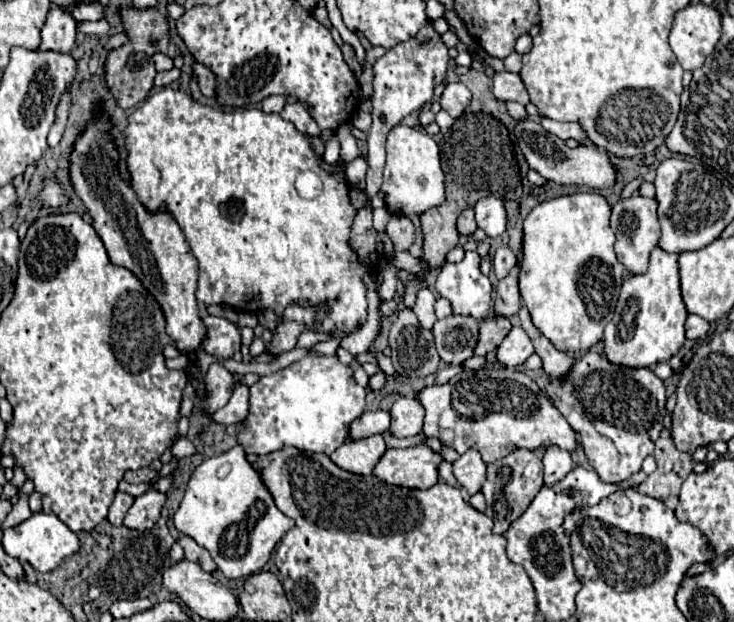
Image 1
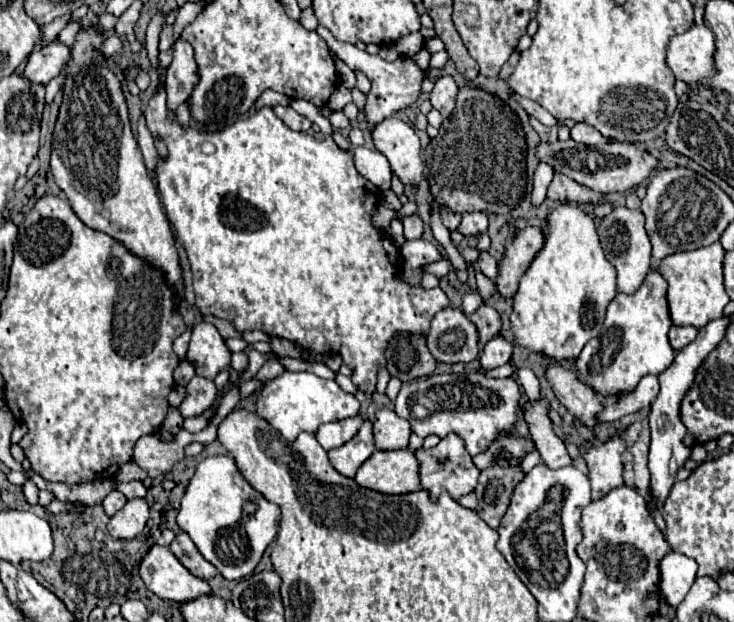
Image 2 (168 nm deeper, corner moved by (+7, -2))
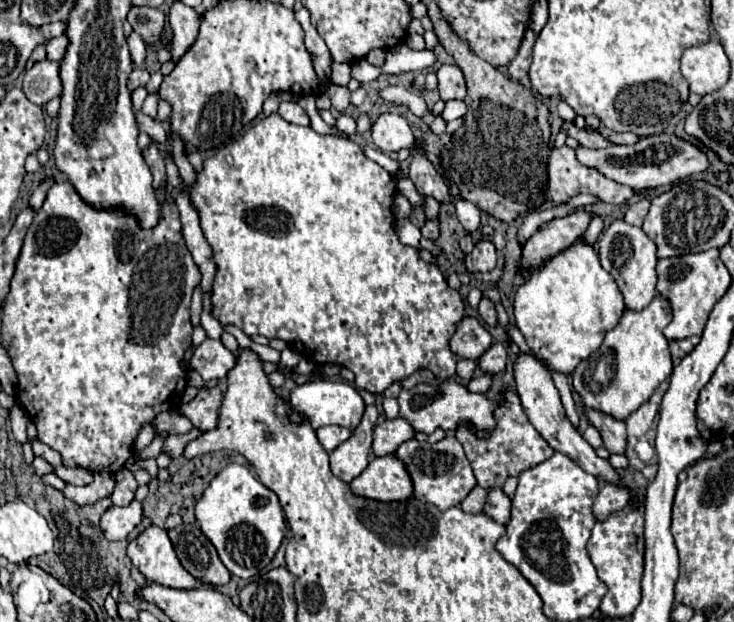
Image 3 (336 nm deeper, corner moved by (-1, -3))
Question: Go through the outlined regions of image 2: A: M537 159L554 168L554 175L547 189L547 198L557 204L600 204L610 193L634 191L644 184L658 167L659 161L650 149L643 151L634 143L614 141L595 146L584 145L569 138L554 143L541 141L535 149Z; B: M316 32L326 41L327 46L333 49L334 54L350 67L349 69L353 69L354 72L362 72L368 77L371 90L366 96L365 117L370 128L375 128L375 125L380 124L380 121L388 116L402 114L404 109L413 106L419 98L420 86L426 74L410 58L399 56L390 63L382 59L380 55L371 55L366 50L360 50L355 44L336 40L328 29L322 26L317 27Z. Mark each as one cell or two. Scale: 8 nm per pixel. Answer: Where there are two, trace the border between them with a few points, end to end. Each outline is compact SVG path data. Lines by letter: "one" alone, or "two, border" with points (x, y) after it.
A: two, border (554, 172), (559, 171), (585, 186), (607, 195)
B: one

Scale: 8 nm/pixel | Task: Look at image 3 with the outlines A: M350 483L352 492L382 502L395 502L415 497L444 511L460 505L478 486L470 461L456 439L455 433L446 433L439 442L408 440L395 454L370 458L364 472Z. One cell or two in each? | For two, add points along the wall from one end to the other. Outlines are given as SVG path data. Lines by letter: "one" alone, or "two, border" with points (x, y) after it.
A: two, border (394, 454), (407, 467), (413, 486), (413, 496)

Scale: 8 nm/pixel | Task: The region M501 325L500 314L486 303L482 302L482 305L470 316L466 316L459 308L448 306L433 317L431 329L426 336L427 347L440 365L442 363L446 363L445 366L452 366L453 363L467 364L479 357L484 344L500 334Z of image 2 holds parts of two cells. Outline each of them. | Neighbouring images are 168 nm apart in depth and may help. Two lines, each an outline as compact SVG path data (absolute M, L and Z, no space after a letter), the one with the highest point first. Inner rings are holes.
M482 302L482 305L469 316L473 325L476 325L481 346L483 347L490 339L496 337L501 331L500 314Z
M452 306L433 317L426 341L436 362L445 366L467 364L479 357L482 348L476 325L461 309Z

